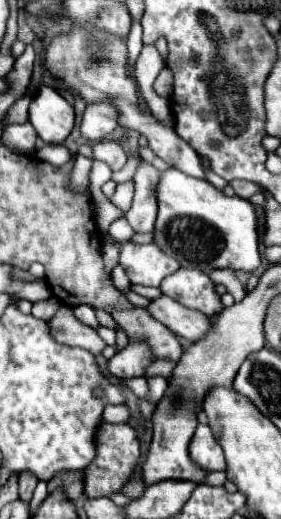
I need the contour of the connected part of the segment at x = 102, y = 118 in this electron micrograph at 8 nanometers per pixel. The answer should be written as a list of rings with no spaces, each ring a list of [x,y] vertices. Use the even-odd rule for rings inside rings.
[[[108,102],[86,106],[80,122],[80,134],[86,140],[94,140],[94,142],[104,140],[108,134],[112,134],[118,128],[116,114],[118,114],[116,108],[108,106]]]

